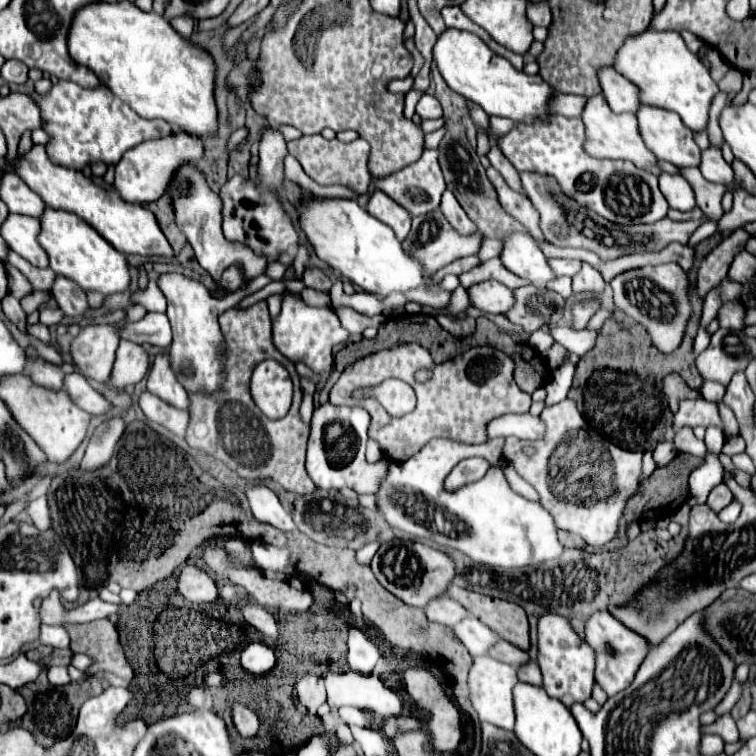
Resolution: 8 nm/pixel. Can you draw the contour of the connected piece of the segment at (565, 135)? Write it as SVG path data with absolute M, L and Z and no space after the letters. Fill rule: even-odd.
M553 115L547 123L535 125L519 123L499 141L503 155L515 165L517 171L551 173L569 197L593 209L601 217L607 217L613 223L619 225L655 223L667 215L669 205L659 191L655 175L637 169L629 161L595 159L587 155L583 145L585 145L583 121L567 119L563 115Z

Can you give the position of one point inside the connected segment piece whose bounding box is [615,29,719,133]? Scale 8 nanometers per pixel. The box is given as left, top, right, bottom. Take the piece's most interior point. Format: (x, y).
(669, 76)

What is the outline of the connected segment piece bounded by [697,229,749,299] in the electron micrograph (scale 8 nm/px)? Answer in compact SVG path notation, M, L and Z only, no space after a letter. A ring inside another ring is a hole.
M743 229L733 231L727 239L723 239L699 265L697 271L697 295L703 299L723 277L727 277L729 265L733 257L745 249L745 241L749 239L749 233Z

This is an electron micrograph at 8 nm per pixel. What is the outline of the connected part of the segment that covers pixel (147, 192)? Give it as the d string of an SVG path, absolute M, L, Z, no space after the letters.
M175 129L175 133L171 137L143 141L135 149L129 149L123 155L123 159L115 165L113 189L127 203L139 203L139 205L143 205L143 203L157 201L165 193L167 183L171 181L175 169L181 163L197 161L201 155L203 155L203 139L193 137L189 133L183 133L183 131L177 131L177 129Z

